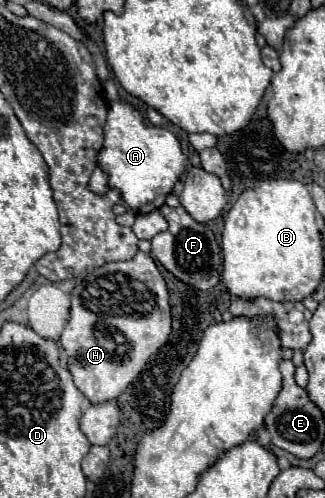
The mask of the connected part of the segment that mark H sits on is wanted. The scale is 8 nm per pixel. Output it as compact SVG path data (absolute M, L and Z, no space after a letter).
M138 252L128 262L112 262L88 272L72 290L72 308L70 320L58 340L62 350L66 352L66 368L70 370L76 388L92 402L102 404L116 400L128 384L142 372L142 354L146 360L154 356L170 336L172 318L170 318L170 302L166 282L154 264L150 254Z

